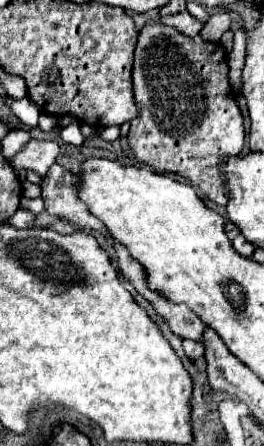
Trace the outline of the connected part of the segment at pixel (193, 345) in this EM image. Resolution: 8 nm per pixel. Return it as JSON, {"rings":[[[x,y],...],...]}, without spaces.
{"rings":[[[183,340],[183,350],[189,360],[197,360],[205,354],[205,348],[201,348],[199,342],[191,342],[191,340]]]}

